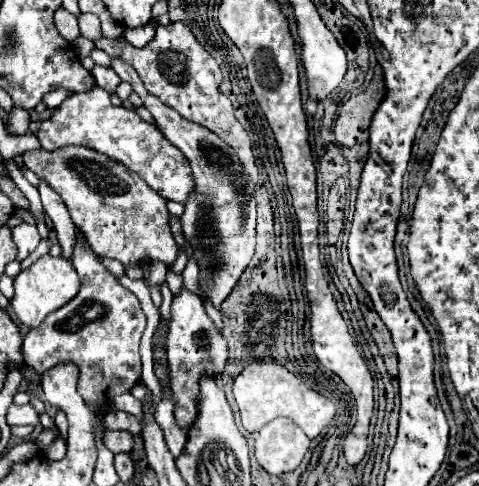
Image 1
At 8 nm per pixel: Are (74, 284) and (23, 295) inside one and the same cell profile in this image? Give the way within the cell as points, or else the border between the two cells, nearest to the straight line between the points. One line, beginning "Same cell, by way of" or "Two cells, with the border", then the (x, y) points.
Same cell, by way of (34, 299)

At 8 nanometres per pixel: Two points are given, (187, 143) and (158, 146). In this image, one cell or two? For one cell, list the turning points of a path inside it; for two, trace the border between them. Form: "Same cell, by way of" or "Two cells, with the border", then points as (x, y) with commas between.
Two cells, with the border (153, 122), (156, 122), (161, 134), (164, 134), (164, 137), (173, 146), (178, 147), (181, 154), (185, 155), (185, 158), (188, 158), (192, 171)

